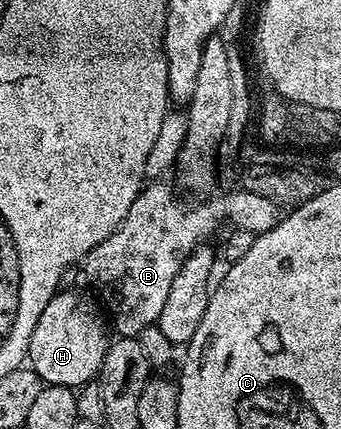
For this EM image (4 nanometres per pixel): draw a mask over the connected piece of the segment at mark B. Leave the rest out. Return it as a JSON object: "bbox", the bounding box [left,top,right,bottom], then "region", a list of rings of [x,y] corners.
{"bbox":[84,184,284,337],"region":[[[147,184],[138,194],[136,203],[132,203],[128,215],[124,215],[117,231],[84,259],[85,280],[87,277],[94,284],[93,292],[104,306],[113,332],[118,337],[138,337],[149,325],[158,324],[172,279],[176,279],[176,271],[180,271],[184,259],[192,255],[196,246],[211,240],[210,232],[221,221],[257,235],[272,231],[272,227],[279,225],[284,216],[279,202],[265,192],[251,193],[249,189],[239,187],[235,193],[211,196],[206,199],[211,201],[189,209],[184,202],[178,201],[177,192],[164,184]]]}

